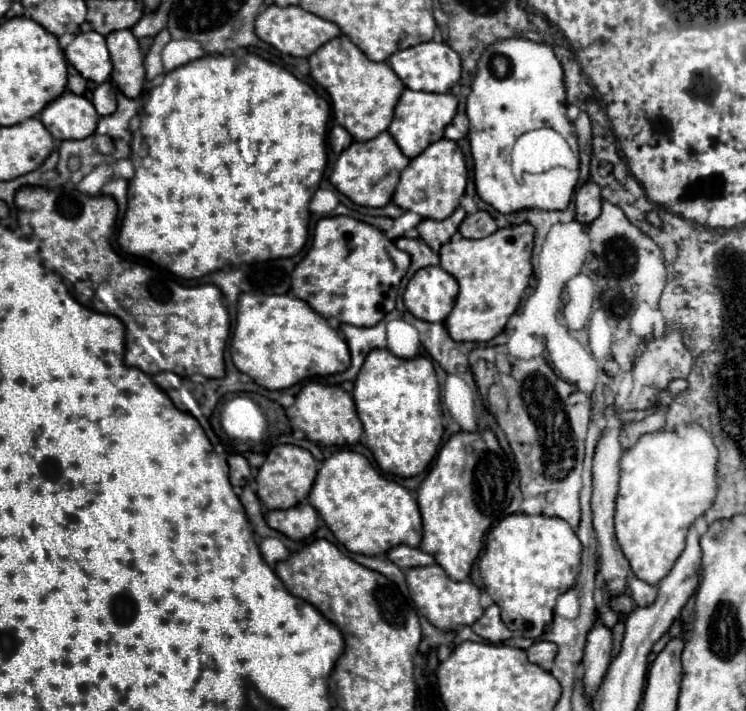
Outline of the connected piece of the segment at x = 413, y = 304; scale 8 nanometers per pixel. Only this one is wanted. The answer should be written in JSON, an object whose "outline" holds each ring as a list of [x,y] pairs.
{"outline":[[[440,266],[422,268],[416,272],[404,292],[406,308],[420,320],[444,322],[456,302],[456,280]]]}

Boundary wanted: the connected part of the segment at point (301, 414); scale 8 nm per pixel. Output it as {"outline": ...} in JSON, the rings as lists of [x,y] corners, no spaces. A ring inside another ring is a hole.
{"outline":[[[308,382],[296,396],[296,402],[290,408],[286,408],[286,416],[294,430],[302,430],[306,438],[316,444],[344,448],[344,446],[358,444],[362,438],[362,424],[358,420],[354,400],[340,386]]]}

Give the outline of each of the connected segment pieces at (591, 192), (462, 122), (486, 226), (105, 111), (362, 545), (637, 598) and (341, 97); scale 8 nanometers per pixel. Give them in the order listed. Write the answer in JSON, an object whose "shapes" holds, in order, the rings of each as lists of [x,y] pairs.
{"shapes":[[[[586,182],[576,192],[576,220],[588,226],[600,216],[600,208],[602,208],[600,186],[594,182]]],[[[456,114],[454,120],[448,124],[444,138],[446,140],[460,140],[466,134],[468,134],[468,118],[466,118],[466,114]]],[[[486,212],[468,214],[468,216],[462,220],[460,228],[458,228],[458,232],[460,232],[464,238],[486,238],[486,236],[490,236],[490,234],[496,232],[496,230],[498,230],[498,226],[496,226],[494,218],[492,218],[490,214],[486,214]]],[[[104,82],[96,88],[92,104],[100,116],[110,116],[112,112],[116,112],[118,104],[116,104],[116,90],[114,90],[112,82]]],[[[340,450],[324,460],[308,502],[322,516],[338,542],[356,554],[382,556],[400,544],[416,548],[422,540],[420,510],[412,494],[404,486],[384,478],[362,454]]],[[[636,576],[628,578],[628,590],[630,590],[636,606],[648,606],[648,604],[652,604],[656,600],[656,594],[658,594],[658,586],[646,584],[644,580],[640,580]]],[[[336,36],[320,46],[310,62],[310,76],[328,92],[336,122],[350,132],[356,142],[372,140],[388,128],[394,118],[394,108],[404,92],[404,84],[386,62],[368,60],[348,38]]]]}

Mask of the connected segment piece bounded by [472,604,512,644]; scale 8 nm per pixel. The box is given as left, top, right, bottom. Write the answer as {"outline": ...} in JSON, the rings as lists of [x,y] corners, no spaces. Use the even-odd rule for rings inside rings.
{"outline":[[[492,604],[490,608],[486,608],[484,616],[480,620],[476,620],[476,624],[472,624],[472,630],[492,642],[492,644],[502,644],[506,640],[512,638],[512,632],[506,628],[506,624],[500,620],[500,608],[496,604]]]}

